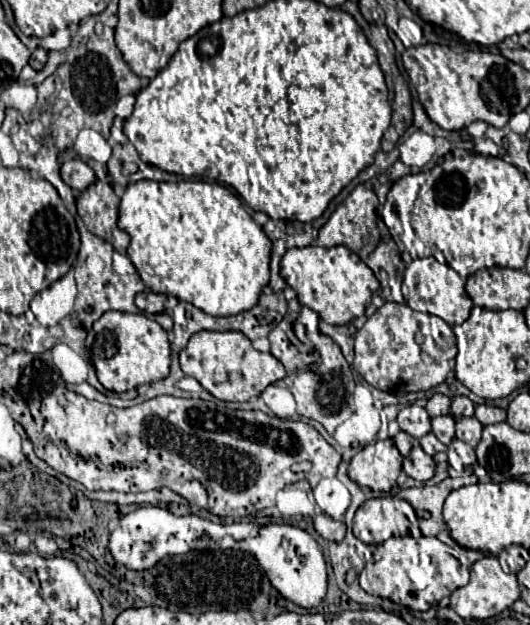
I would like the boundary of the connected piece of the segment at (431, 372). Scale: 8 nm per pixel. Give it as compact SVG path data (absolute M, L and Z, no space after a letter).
M385 303L357 331L353 369L375 389L407 395L441 385L455 367L456 355L453 329L441 318L413 311L405 303Z

